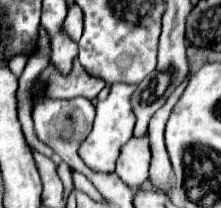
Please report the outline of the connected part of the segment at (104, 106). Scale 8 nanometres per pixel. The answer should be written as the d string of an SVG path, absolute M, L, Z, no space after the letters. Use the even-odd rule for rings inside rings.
M113 84L111 92L105 100L97 102L97 116L95 116L95 126L93 132L87 136L87 140L81 144L79 148L79 156L81 160L97 170L97 172L113 172L115 170L115 162L119 158L119 150L123 144L127 144L127 140L133 136L133 126L135 126L135 114L131 108L129 98L133 96L137 86L129 86L129 84Z

